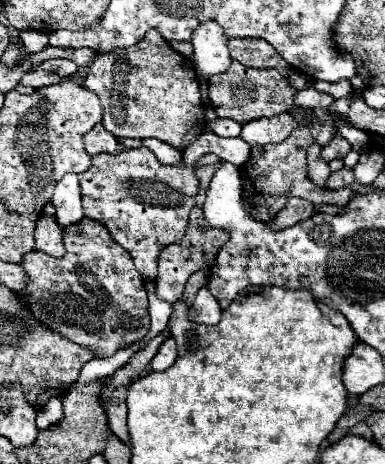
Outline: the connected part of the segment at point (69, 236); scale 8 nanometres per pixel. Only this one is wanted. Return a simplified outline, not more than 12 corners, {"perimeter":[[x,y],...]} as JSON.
{"perimeter":[[104,224],[24,256],[22,302],[112,356],[150,330],[144,280]]}

